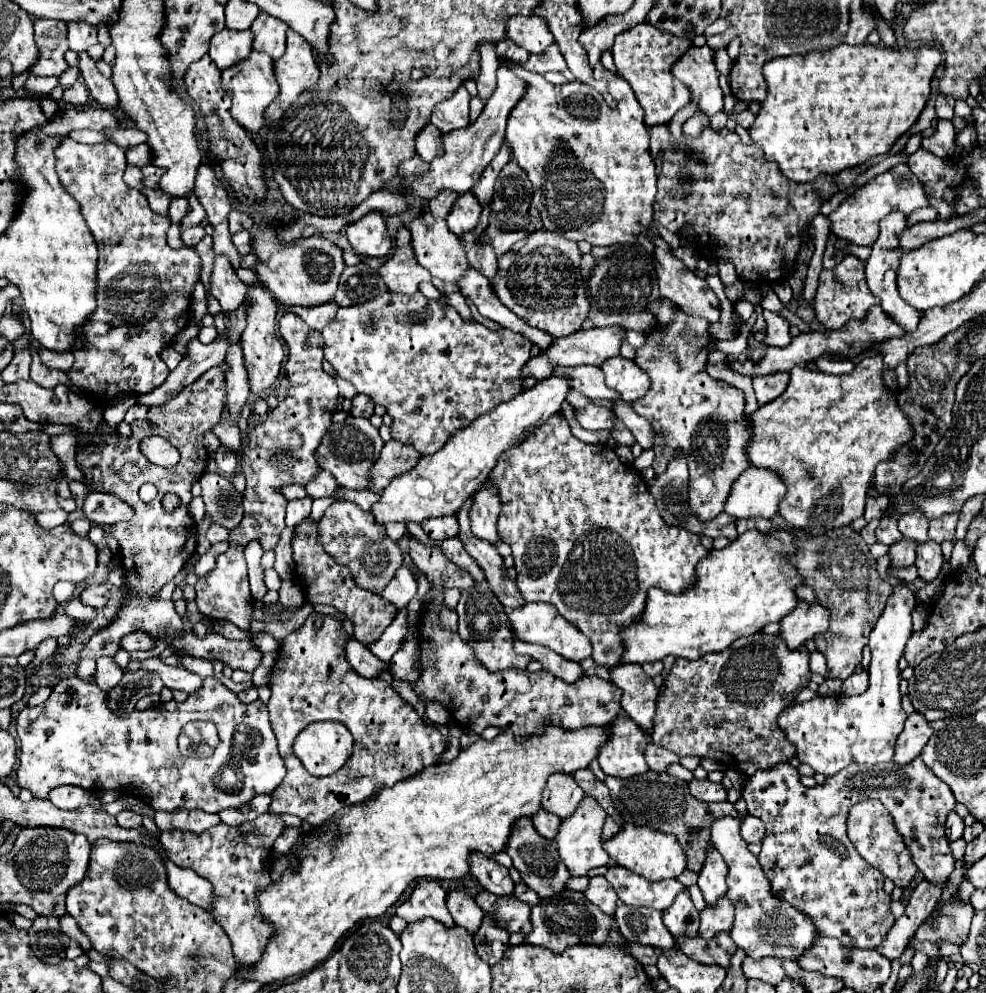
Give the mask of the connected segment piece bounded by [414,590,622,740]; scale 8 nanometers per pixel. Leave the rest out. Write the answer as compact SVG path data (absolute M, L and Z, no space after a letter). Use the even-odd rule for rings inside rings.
M440 590L430 596L432 602L418 626L422 674L414 684L414 692L422 700L442 702L460 728L470 728L478 734L482 734L482 730L488 726L510 728L518 740L524 740L540 734L542 724L550 720L554 726L578 730L584 726L606 726L618 718L622 696L620 688L614 688L612 682L596 676L582 676L582 680L566 684L544 670L528 672L506 668L500 672L490 672L482 668L470 644L458 636L458 616L454 610L444 606L444 592Z

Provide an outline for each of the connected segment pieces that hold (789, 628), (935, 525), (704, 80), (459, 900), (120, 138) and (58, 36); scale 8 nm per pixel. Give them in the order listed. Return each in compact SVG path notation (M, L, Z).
M798 602L798 606L780 620L780 638L794 650L816 634L826 632L828 620L830 612L822 604Z
M952 512L950 516L942 516L938 520L930 520L930 538L938 544L942 544L944 540L952 540L954 536L954 528L958 522L958 512Z
M708 46L690 48L674 66L672 74L690 88L692 102L706 116L722 110L722 90L718 86L718 72L712 62Z
M450 892L448 894L448 910L454 918L454 924L460 928L466 928L466 932L470 932L474 936L474 932L478 932L484 912L478 908L478 904L474 902L474 898L470 894L464 892Z
M122 128L122 130L114 130L114 132L106 132L110 136L110 140L118 146L122 146L124 150L130 146L138 146L146 142L146 134L138 128Z
M34 18L34 32L40 56L30 72L36 76L62 76L68 70L64 60L64 54L68 52L66 24L62 20Z

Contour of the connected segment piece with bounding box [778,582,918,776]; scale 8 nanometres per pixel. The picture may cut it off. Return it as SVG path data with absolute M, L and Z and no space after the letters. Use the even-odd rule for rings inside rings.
M900 582L892 596L886 602L886 608L882 616L878 618L872 634L870 634L870 650L872 650L872 662L870 662L870 688L860 694L860 696L816 696L810 702L796 702L788 706L780 718L778 724L786 732L786 738L796 746L798 750L798 760L802 764L812 766L816 772L832 776L840 772L842 768L850 764L880 764L880 762L892 762L894 756L894 744L898 734L904 728L906 722L906 712L900 706L900 692L898 692L898 682L900 682L900 670L898 670L898 660L904 652L904 646L912 634L912 610L916 608L916 594Z

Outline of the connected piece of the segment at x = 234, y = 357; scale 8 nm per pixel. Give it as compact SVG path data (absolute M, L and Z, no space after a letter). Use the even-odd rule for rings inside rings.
M236 340L236 342L232 342L228 346L224 364L228 366L228 372L226 372L226 392L228 392L230 418L236 420L240 416L242 404L250 396L250 382L248 382L248 376L246 376L246 366L244 366L240 340Z

